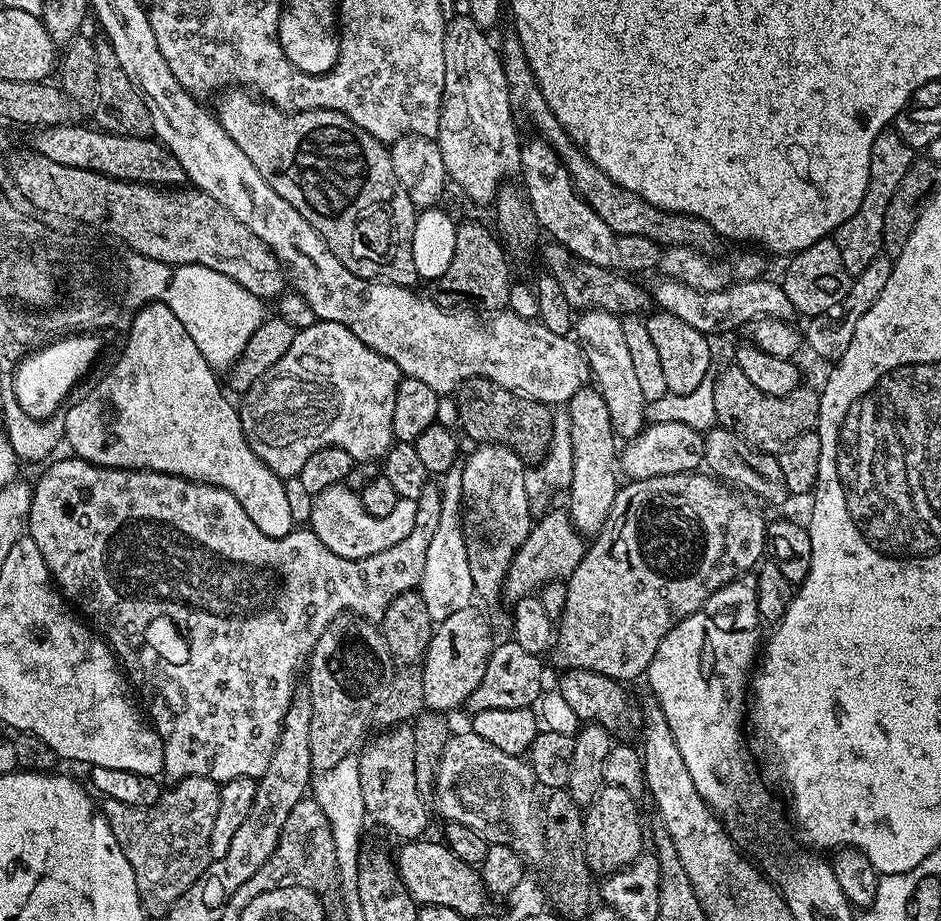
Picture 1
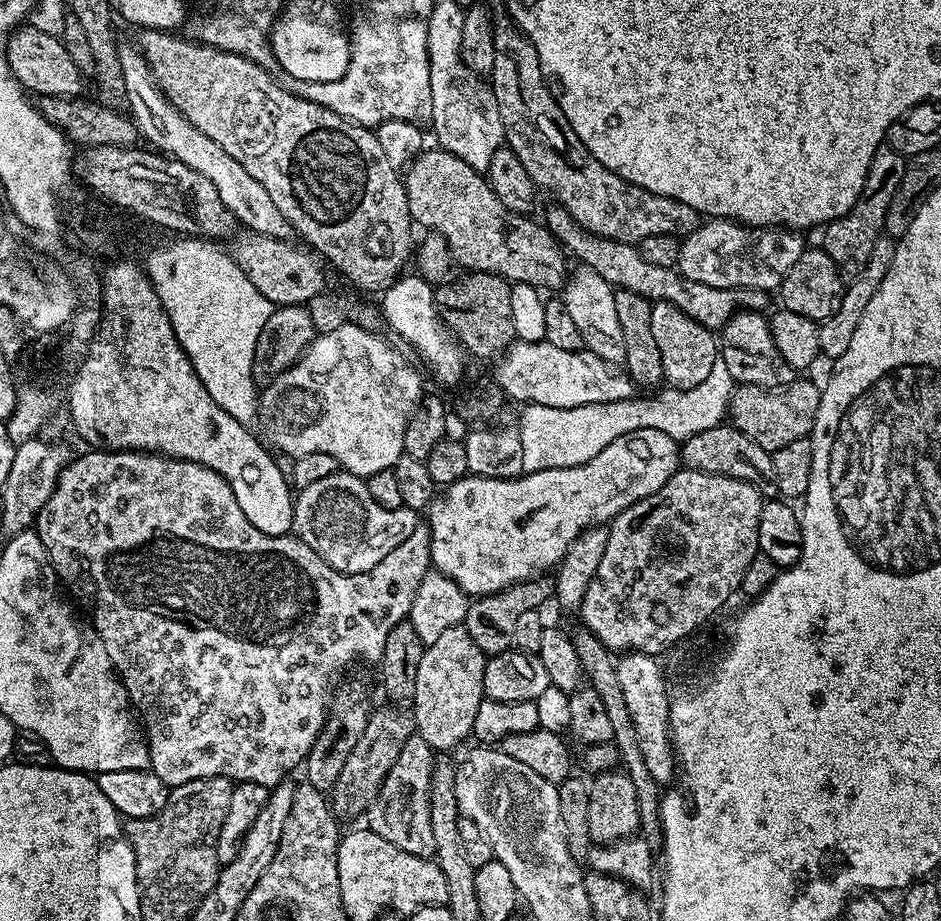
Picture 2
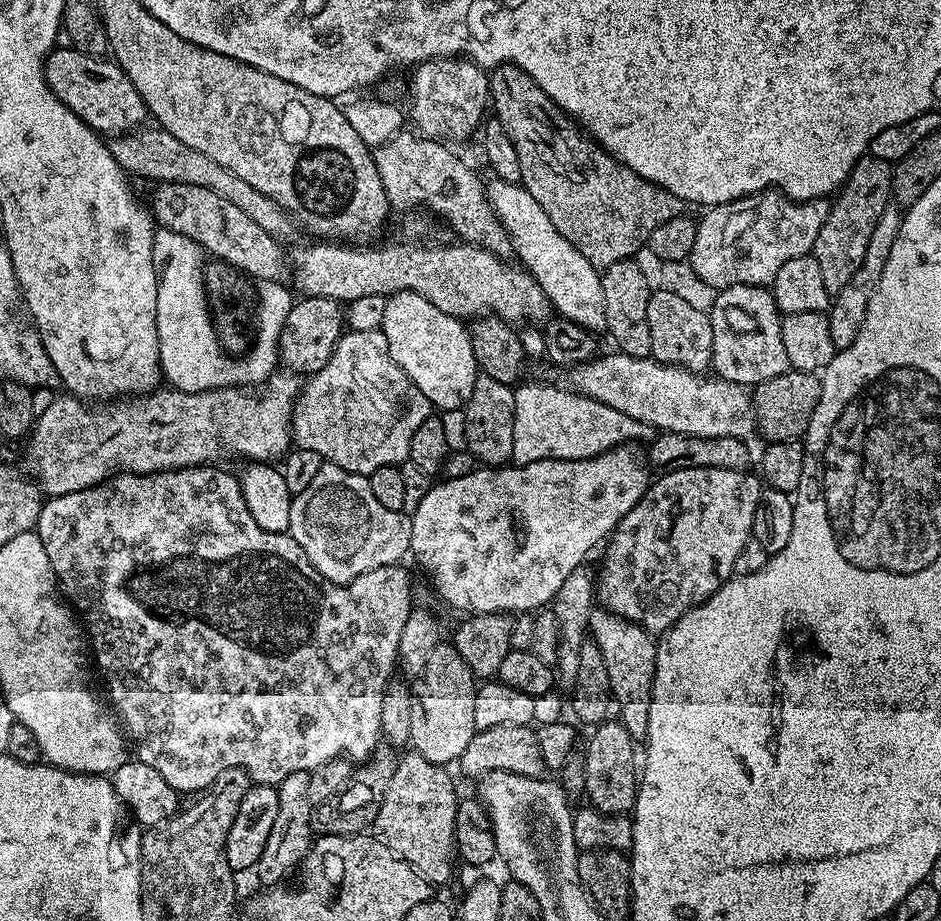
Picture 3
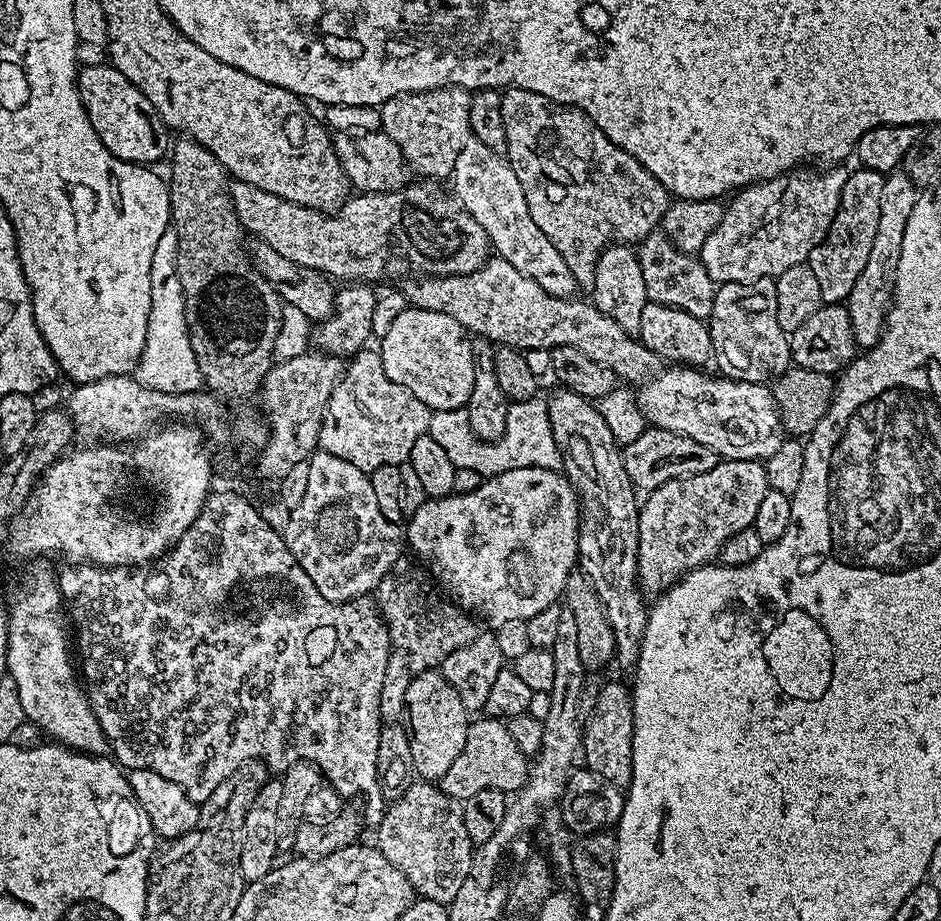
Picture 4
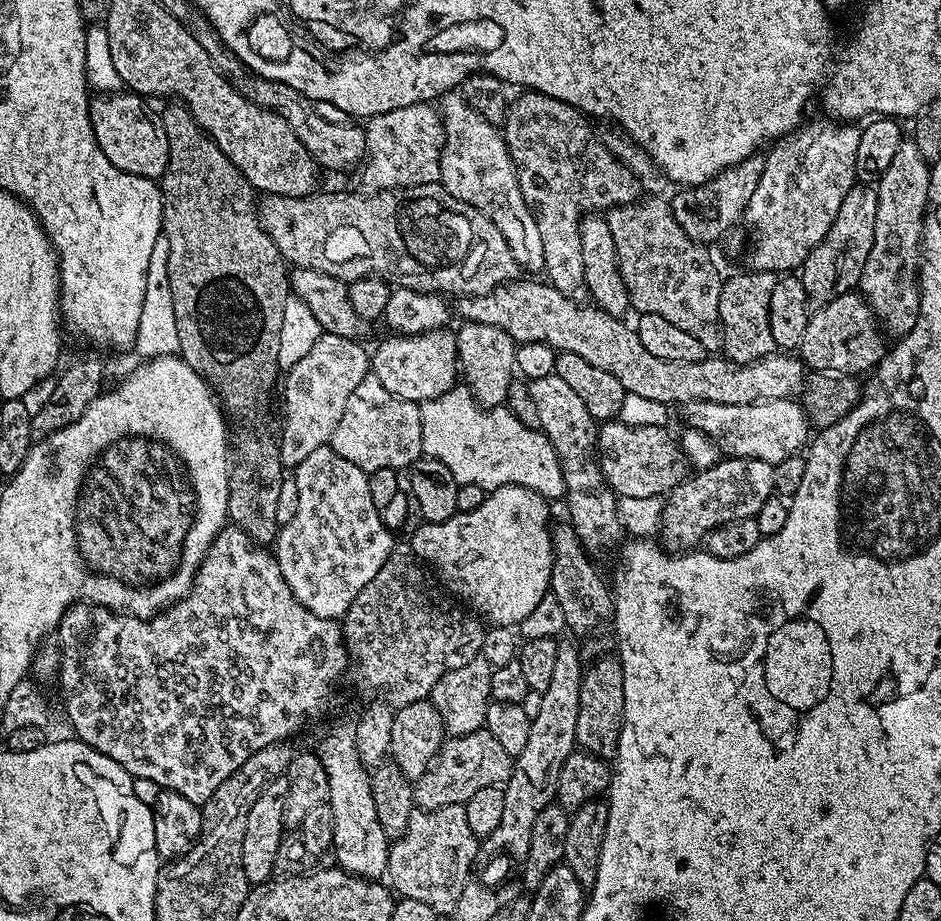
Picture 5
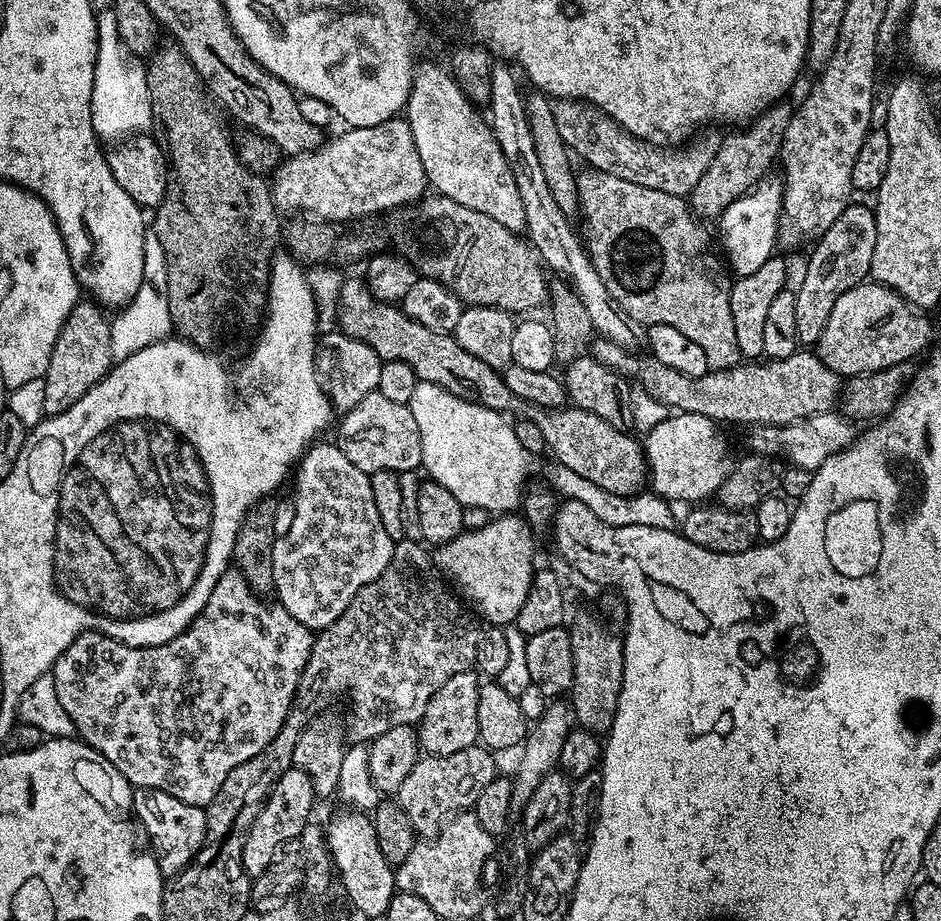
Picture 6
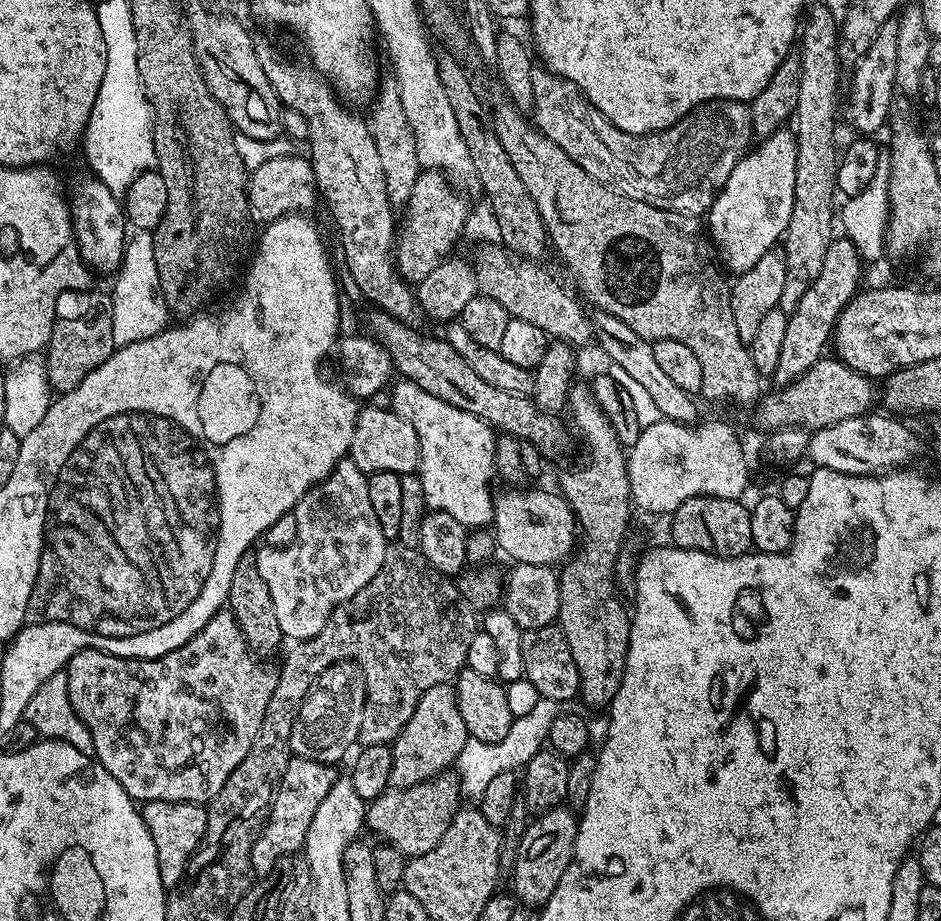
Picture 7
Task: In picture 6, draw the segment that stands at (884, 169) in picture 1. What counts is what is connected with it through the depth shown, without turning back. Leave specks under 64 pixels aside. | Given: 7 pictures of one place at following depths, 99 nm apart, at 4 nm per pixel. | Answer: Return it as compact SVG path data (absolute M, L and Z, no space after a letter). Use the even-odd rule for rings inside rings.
M849 202L842 210L842 214L838 214L838 218L834 218L834 226L830 226L830 230L823 232L815 241L816 249L813 250L812 257L808 260L808 269L805 270L804 277L800 280L800 288L795 289L798 338L801 345L815 345L826 326L826 318L830 318L830 310L834 310L836 299L842 294L846 294L846 290L865 283L869 279L874 258L874 242L876 241L876 214L869 205L867 208L864 204L856 203Z

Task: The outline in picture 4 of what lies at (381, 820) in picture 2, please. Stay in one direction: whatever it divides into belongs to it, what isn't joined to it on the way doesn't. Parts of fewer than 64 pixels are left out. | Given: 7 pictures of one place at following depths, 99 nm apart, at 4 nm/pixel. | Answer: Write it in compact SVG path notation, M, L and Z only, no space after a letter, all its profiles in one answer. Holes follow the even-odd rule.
M412 782L396 799L385 807L382 822L375 825L375 847L386 858L386 862L394 862L402 874L410 882L413 893L417 897L433 900L439 904L449 905L457 897L466 874L469 873L474 845L470 834L466 834L466 822L462 822L464 801L447 796L443 790L432 782Z

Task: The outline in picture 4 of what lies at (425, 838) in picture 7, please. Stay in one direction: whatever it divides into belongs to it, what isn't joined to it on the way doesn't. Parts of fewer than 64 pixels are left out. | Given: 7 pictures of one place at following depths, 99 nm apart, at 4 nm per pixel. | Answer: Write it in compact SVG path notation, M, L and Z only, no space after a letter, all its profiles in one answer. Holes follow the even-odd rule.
M483 718L473 719L468 726L468 737L458 758L438 781L438 786L447 796L455 800L470 798L470 794L478 794L478 790L493 788L505 794L517 793L529 776L529 757L518 750L518 742L510 738L510 730L503 720Z

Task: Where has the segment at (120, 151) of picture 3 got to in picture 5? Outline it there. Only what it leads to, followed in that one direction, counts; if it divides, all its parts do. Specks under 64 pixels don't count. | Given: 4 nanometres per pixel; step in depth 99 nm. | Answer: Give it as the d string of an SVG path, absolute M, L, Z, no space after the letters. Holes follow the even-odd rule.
M439 182L364 194L368 196L356 192L322 192L311 196L265 195L259 201L260 224L289 265L318 270L345 282L378 276L397 288L447 294L452 298L490 294L521 275L520 263L510 254L502 230L486 214L454 198Z

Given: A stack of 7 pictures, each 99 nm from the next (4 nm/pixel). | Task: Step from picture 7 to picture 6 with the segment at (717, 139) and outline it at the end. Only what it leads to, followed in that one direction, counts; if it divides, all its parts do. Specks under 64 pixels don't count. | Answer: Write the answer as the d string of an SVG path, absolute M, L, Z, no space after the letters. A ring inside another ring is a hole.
M619 128L618 134L614 136L614 150L622 164L630 166L622 166L626 182L646 186L650 190L662 190L666 194L691 197L694 186L698 186L698 178L706 174L718 147L717 137L699 136L689 139L683 146L665 146L651 144L648 140L639 140L638 137L630 135L625 128Z

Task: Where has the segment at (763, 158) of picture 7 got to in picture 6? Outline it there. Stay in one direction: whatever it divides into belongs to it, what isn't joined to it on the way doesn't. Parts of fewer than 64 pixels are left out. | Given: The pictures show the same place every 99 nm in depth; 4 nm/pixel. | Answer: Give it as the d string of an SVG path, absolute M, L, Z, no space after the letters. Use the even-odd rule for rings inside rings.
M765 178L744 195L739 196L718 218L720 224L720 240L728 251L726 264L737 277L754 274L762 266L762 262L773 259L778 248L780 231L780 207L784 201L784 185L779 179Z

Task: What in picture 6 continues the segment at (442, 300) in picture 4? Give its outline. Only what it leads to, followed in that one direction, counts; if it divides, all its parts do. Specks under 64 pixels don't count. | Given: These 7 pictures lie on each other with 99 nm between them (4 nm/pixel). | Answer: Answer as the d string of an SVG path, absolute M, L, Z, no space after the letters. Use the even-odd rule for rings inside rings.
M596 338L590 344L591 355L598 362L610 366L622 376L634 378L635 383L645 388L653 398L662 402L670 410L705 415L706 418L728 424L748 424L747 426L763 426L766 424L793 424L799 420L810 418L814 414L831 412L837 407L842 391L842 378L822 362L815 351L798 350L790 354L790 358L768 360L767 362L741 362L735 368L718 368L702 374L702 378L690 378L686 374L678 374L678 370L670 370L670 366L662 366L662 362L645 358L636 361L631 351L620 348L614 341Z

